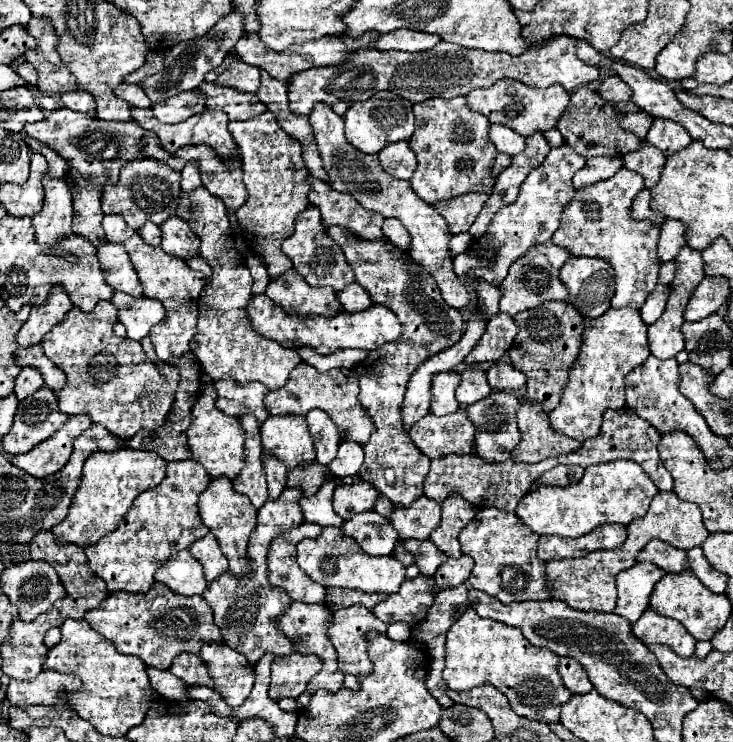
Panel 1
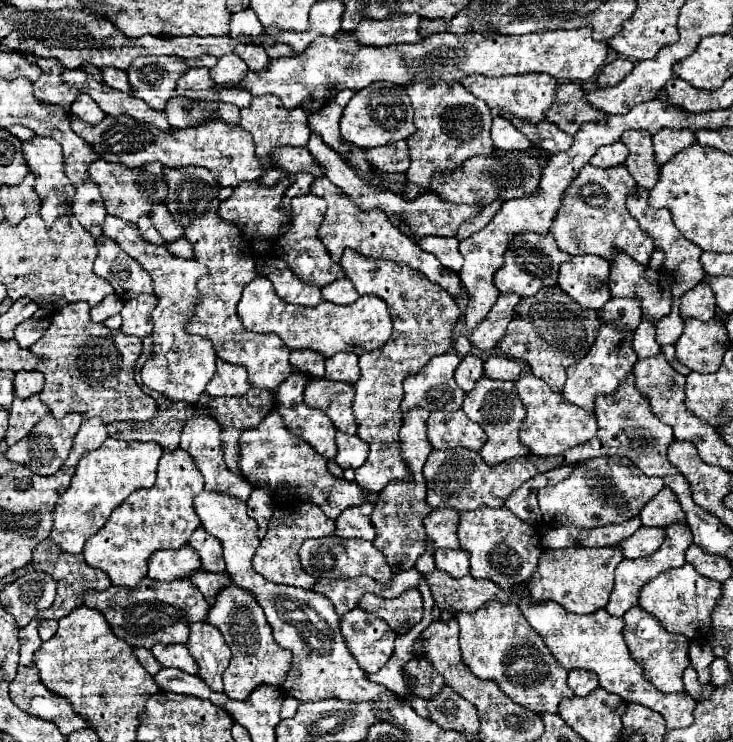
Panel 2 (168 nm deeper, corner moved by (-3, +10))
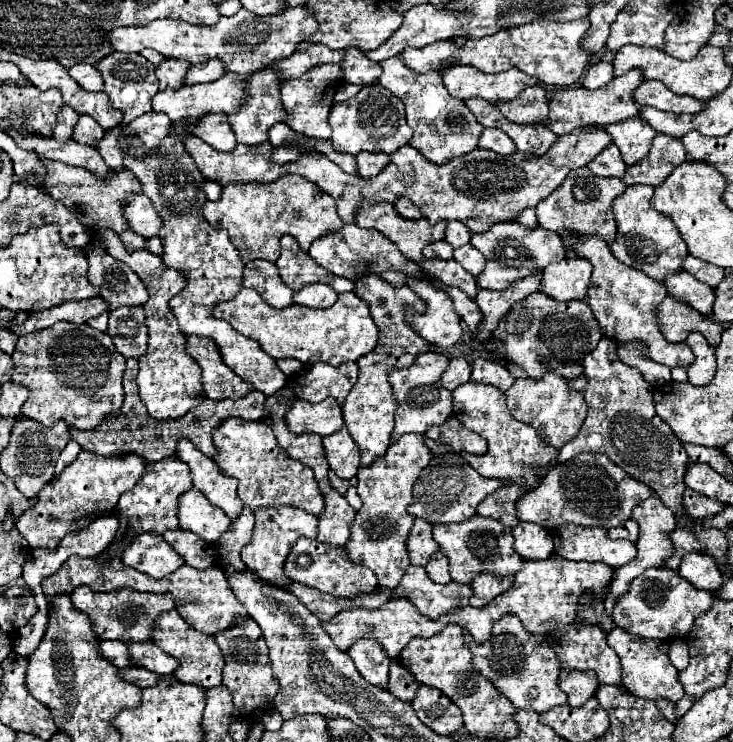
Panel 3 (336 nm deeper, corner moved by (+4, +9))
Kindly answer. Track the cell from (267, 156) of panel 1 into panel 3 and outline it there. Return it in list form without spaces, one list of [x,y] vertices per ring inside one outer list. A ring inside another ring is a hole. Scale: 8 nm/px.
[[[270,69],[266,71],[258,71],[256,75],[252,75],[252,79],[248,81],[248,101],[244,103],[244,107],[238,109],[238,113],[228,115],[228,123],[232,125],[238,143],[242,145],[258,145],[268,141],[268,131],[274,123],[280,123],[288,119],[288,113],[284,111],[284,105],[280,103],[280,87],[278,87],[278,75]]]

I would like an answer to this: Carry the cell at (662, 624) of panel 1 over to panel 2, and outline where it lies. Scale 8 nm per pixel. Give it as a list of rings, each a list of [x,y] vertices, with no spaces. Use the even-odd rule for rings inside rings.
[[[639,606],[631,608],[625,616],[625,626],[623,626],[623,636],[629,646],[631,656],[643,666],[645,678],[659,688],[661,692],[683,692],[683,670],[687,668],[689,662],[689,640],[679,636],[679,634],[667,634],[651,614],[643,614]]]

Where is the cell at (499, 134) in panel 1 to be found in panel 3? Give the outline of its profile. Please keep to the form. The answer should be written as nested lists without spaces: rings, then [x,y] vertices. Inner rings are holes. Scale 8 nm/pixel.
[[[484,129],[478,141],[480,149],[490,149],[496,151],[500,155],[510,155],[516,153],[516,145],[512,143],[512,139],[508,139],[508,135],[500,129]]]

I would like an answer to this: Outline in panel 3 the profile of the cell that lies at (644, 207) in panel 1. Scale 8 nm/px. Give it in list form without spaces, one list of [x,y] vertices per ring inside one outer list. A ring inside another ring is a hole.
[[[632,185],[614,201],[618,233],[616,233],[616,241],[610,243],[610,249],[622,263],[630,267],[640,265],[640,269],[652,279],[664,281],[666,275],[682,271],[682,261],[688,257],[688,249],[680,233],[676,231],[672,219],[668,219],[668,215],[660,215],[650,207],[652,195],[654,195],[654,187]]]

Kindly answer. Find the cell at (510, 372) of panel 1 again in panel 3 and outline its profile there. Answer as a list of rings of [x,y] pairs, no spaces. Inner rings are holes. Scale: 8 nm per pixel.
[[[480,357],[480,359],[476,359],[472,363],[472,381],[494,385],[500,391],[508,391],[508,387],[514,383],[514,377],[500,363],[496,363],[492,359],[482,359]]]

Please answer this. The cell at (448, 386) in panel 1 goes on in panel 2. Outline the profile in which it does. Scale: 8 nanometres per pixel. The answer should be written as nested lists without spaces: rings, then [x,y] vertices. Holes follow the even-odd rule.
[[[451,352],[435,356],[415,376],[407,376],[403,382],[405,398],[401,412],[407,414],[411,408],[423,410],[459,410],[465,392],[453,380],[459,358]]]

